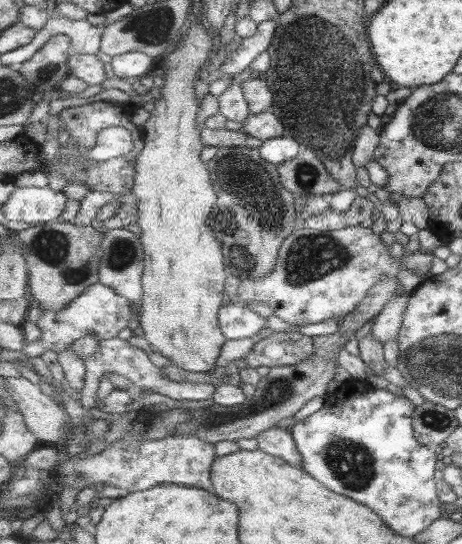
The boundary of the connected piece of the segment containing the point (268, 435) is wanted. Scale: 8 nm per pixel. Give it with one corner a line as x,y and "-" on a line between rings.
275,427
257,436
259,448
273,456
284,458
296,467
305,469
303,454
299,450
293,431

